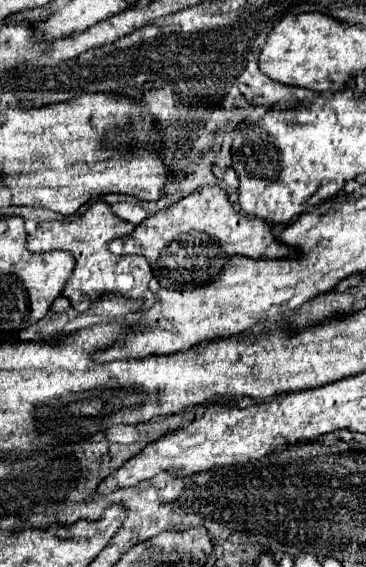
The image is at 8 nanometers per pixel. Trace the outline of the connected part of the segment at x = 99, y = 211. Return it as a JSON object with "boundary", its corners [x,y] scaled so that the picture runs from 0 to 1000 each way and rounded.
{"boundary":[[[268,353],[257,356],[240,374],[197,392],[115,392],[104,395],[104,406],[77,416],[77,441],[82,444],[131,444],[131,441],[186,441],[208,455],[208,473],[186,501],[175,504],[175,522],[191,526],[197,543],[208,550],[240,547],[284,515],[306,515],[306,501],[317,494],[317,466],[328,451],[311,451],[295,441],[295,430],[322,420],[322,413],[350,413],[372,399],[322,384],[301,360]]]}

